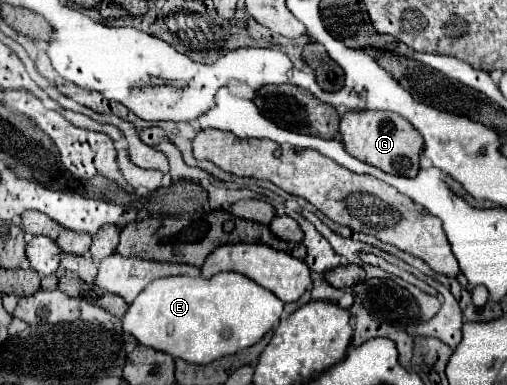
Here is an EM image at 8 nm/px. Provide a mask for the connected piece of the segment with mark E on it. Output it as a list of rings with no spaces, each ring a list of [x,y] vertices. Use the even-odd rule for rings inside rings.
[[[233,271],[209,279],[175,275],[155,279],[139,293],[123,317],[123,329],[135,335],[141,345],[205,365],[257,343],[279,321],[281,313],[281,299],[245,275]]]

